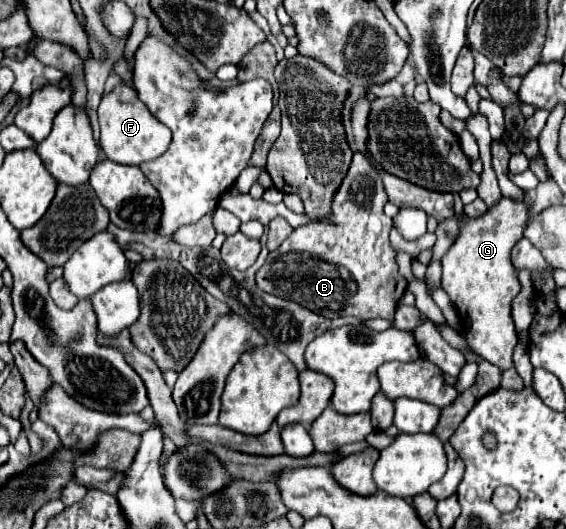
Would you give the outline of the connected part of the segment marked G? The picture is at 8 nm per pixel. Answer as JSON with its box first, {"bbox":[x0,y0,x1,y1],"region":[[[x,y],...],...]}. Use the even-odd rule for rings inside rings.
{"bbox":[441,197,529,369],"region":[[[501,197],[483,217],[461,217],[461,231],[441,259],[441,287],[459,311],[469,347],[499,369],[513,367],[517,333],[511,319],[511,301],[521,291],[521,285],[511,265],[511,249],[523,237],[529,209],[527,201]]]}

